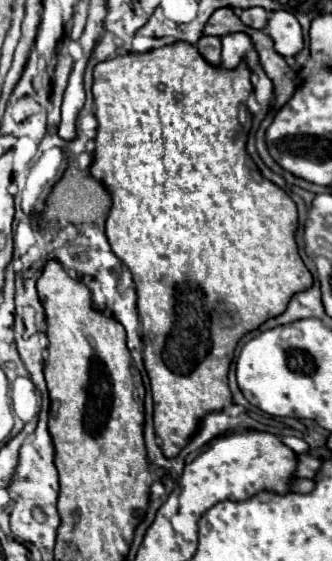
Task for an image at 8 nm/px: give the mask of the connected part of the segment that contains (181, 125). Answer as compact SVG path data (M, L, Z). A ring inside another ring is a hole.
M178 42L178 44L156 48L144 54L120 54L112 60L96 64L92 92L94 92L94 104L96 104L94 114L98 118L98 134L94 140L96 148L94 148L94 162L90 166L90 172L98 182L104 184L104 188L112 196L112 208L106 220L106 238L110 242L112 252L118 256L118 260L124 262L124 266L132 272L132 280L136 284L136 294L138 294L136 308L142 320L144 368L148 372L152 398L154 398L154 430L156 430L156 436L160 438L162 454L166 458L174 458L188 444L188 440L192 438L192 434L196 432L198 424L202 422L206 414L222 410L228 404L232 404L232 394L228 388L226 374L228 374L238 340L244 334L256 330L268 318L280 316L286 310L290 298L310 288L314 280L298 254L298 244L294 236L298 230L296 204L282 188L278 188L276 184L260 176L256 164L246 152L246 138L252 126L250 122L252 116L246 108L242 108L242 122L238 120L240 104L244 106L248 96L252 94L250 70L246 62L242 62L234 70L216 68L216 66L210 66L192 44Z

